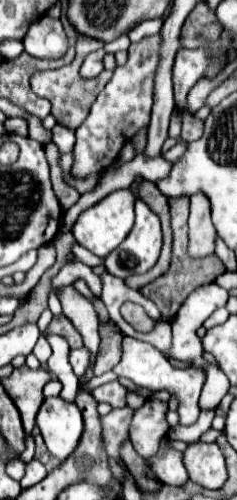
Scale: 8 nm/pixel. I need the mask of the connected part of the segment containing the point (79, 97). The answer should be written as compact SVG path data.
M77 33L77 43L75 43L75 49L77 49L77 55L73 59L71 65L67 67L61 67L61 69L55 69L55 71L37 71L33 77L31 77L31 89L39 95L39 97L45 97L51 101L53 109L51 109L51 115L57 119L59 125L75 131L81 121L85 121L85 117L89 115L89 109L95 101L95 97L103 91L103 87L107 85L107 81L111 79L111 73L103 73L95 79L81 79L79 77L79 67L85 59L85 55L89 55L91 51L97 51L101 49L105 43L103 41L97 41L97 39L91 39L91 37L85 37L81 33Z

